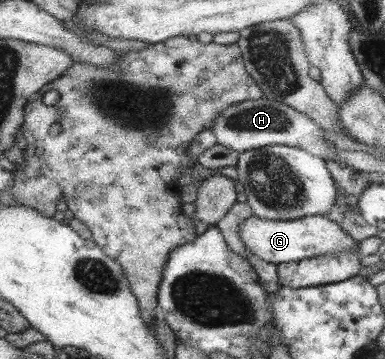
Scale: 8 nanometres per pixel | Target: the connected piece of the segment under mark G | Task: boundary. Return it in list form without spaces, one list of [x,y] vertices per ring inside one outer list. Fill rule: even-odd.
[[[252,215],[239,224],[239,235],[247,251],[261,260],[276,264],[305,260],[352,251],[359,253],[359,242],[347,235],[337,222],[324,215],[305,216],[296,220],[266,220]]]

